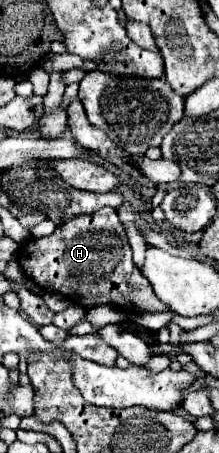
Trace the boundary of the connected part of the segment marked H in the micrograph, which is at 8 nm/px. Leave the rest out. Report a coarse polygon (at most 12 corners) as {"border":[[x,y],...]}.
{"border":[[102,207],[24,241],[44,291],[86,309],[168,311]]}

